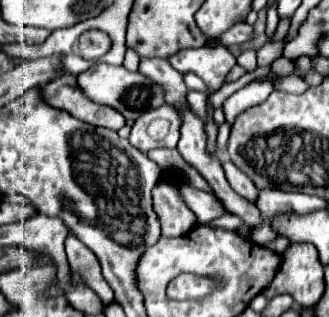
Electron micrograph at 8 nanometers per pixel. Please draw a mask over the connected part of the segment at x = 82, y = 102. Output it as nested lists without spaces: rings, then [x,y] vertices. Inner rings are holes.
[[[65,74],[49,84],[45,84],[39,92],[47,104],[53,108],[59,108],[63,112],[69,112],[77,120],[83,120],[85,124],[103,126],[109,130],[119,130],[123,126],[123,116],[109,106],[91,102],[75,84],[75,76]]]

